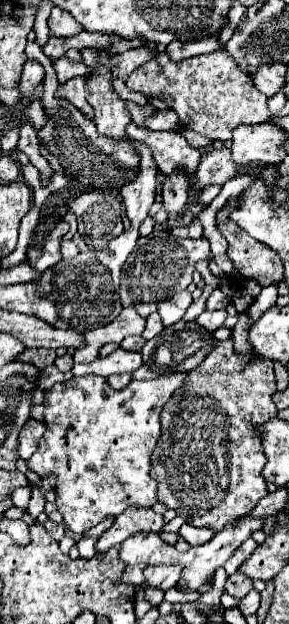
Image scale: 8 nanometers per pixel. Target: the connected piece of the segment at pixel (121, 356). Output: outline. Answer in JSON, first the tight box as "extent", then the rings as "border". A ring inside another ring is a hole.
{"extent":[71,348,142,378],"border":[[[116,348],[110,356],[106,358],[96,358],[94,362],[87,364],[74,364],[71,370],[74,378],[86,374],[98,374],[108,378],[110,374],[122,374],[122,372],[134,372],[142,366],[142,354],[140,352],[126,352],[122,348]]]}

